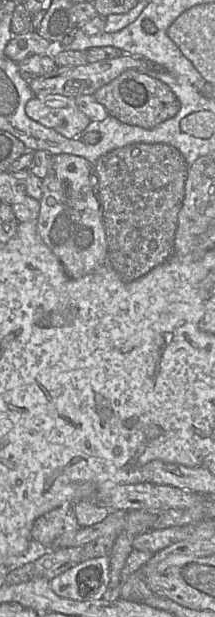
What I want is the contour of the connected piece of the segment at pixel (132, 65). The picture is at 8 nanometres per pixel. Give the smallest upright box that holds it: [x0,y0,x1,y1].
[29,54,162,98]

